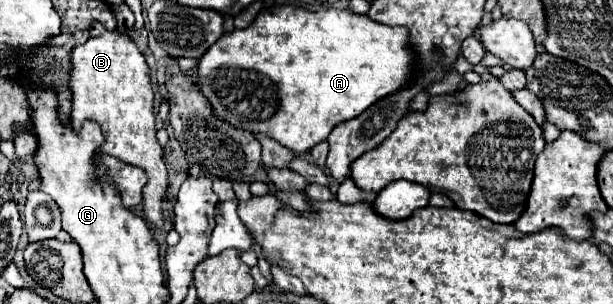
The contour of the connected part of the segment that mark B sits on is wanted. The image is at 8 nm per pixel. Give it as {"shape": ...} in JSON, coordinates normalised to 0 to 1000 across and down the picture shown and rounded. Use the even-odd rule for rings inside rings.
{"shape":[[[153,76],[147,89],[147,128],[137,148],[121,155],[117,207],[117,424],[131,431],[137,398],[157,398],[170,444],[170,470],[160,484],[160,503],[183,510],[238,563],[241,602],[235,615],[232,655],[235,707],[248,740],[264,747],[264,674],[271,661],[277,589],[264,530],[264,484],[254,457],[251,306],[245,286],[235,181],[209,115],[196,102],[176,102],[170,82]]]}

